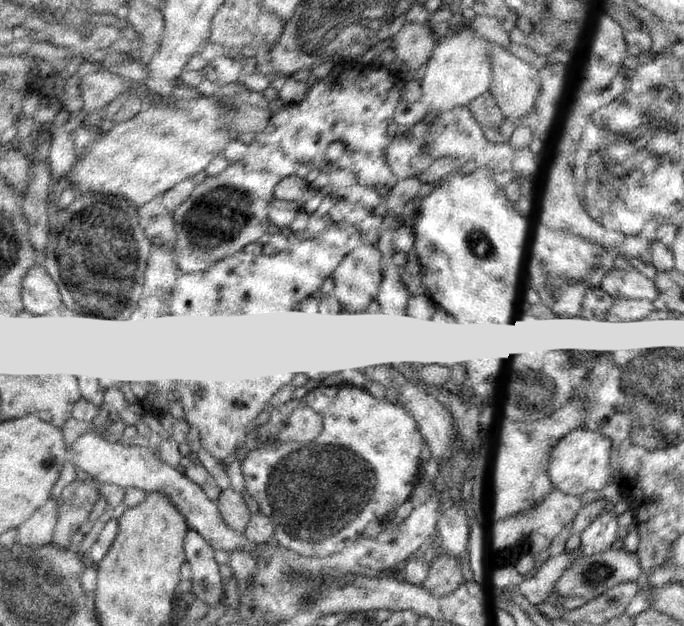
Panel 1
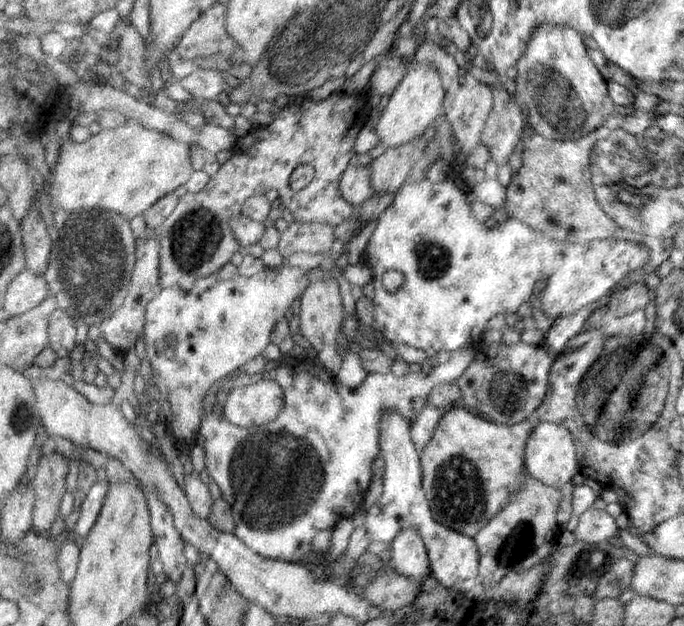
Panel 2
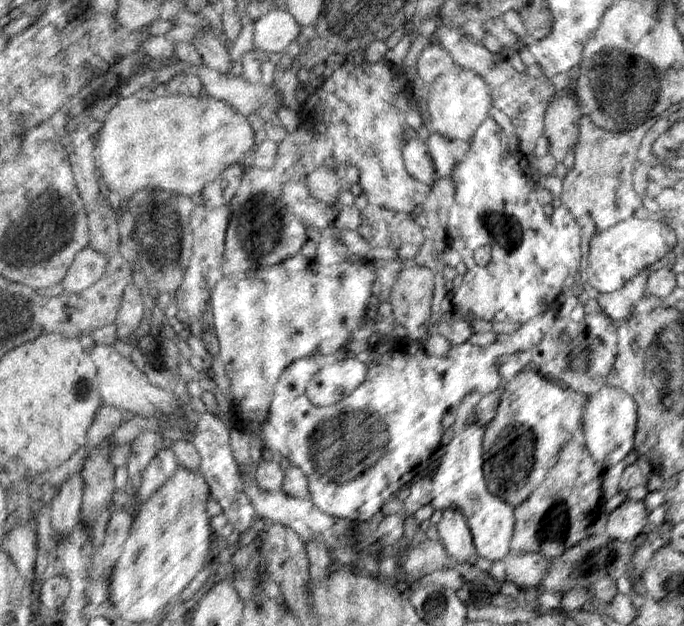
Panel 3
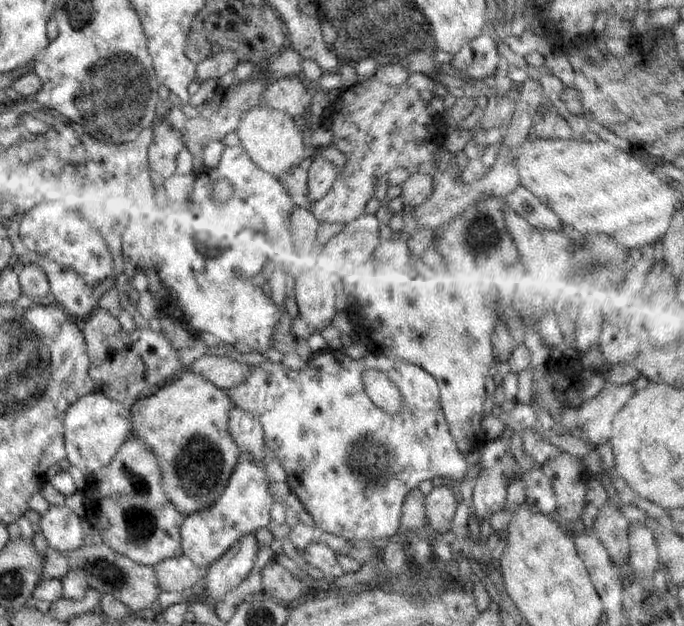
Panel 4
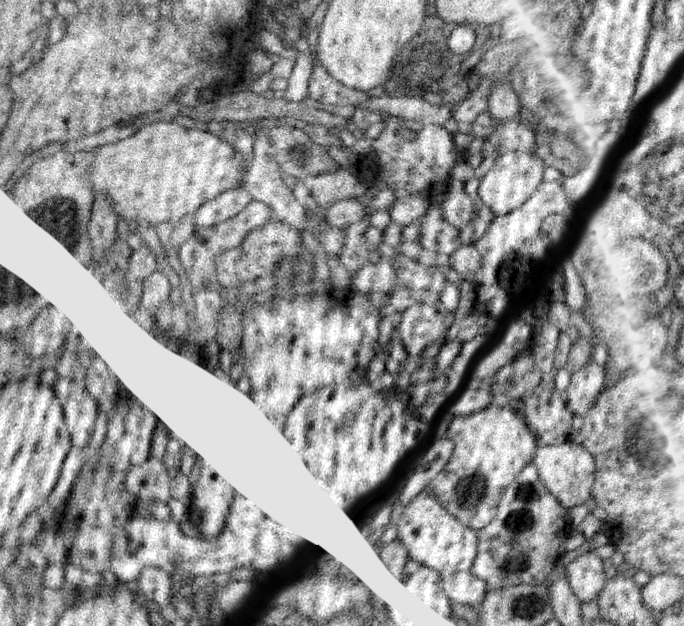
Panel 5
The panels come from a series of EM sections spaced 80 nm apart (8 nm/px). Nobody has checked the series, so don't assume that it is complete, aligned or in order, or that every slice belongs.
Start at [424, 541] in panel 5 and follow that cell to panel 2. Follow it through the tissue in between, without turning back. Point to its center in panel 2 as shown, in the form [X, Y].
[455, 557]

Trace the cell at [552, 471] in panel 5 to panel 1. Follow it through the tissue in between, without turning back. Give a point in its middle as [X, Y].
[581, 464]

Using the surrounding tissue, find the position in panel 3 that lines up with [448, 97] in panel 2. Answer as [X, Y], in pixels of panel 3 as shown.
[496, 91]

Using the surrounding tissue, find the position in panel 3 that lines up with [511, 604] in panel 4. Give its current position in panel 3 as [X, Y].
[197, 579]

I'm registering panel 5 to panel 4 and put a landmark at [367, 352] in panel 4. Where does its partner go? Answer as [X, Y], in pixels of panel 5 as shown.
[360, 380]

